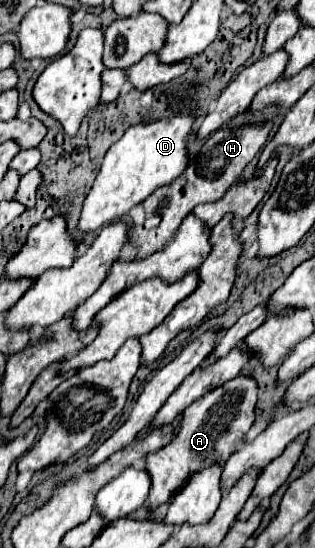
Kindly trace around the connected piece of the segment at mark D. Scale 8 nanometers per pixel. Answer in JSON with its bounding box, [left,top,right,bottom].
[79,112,195,232]

